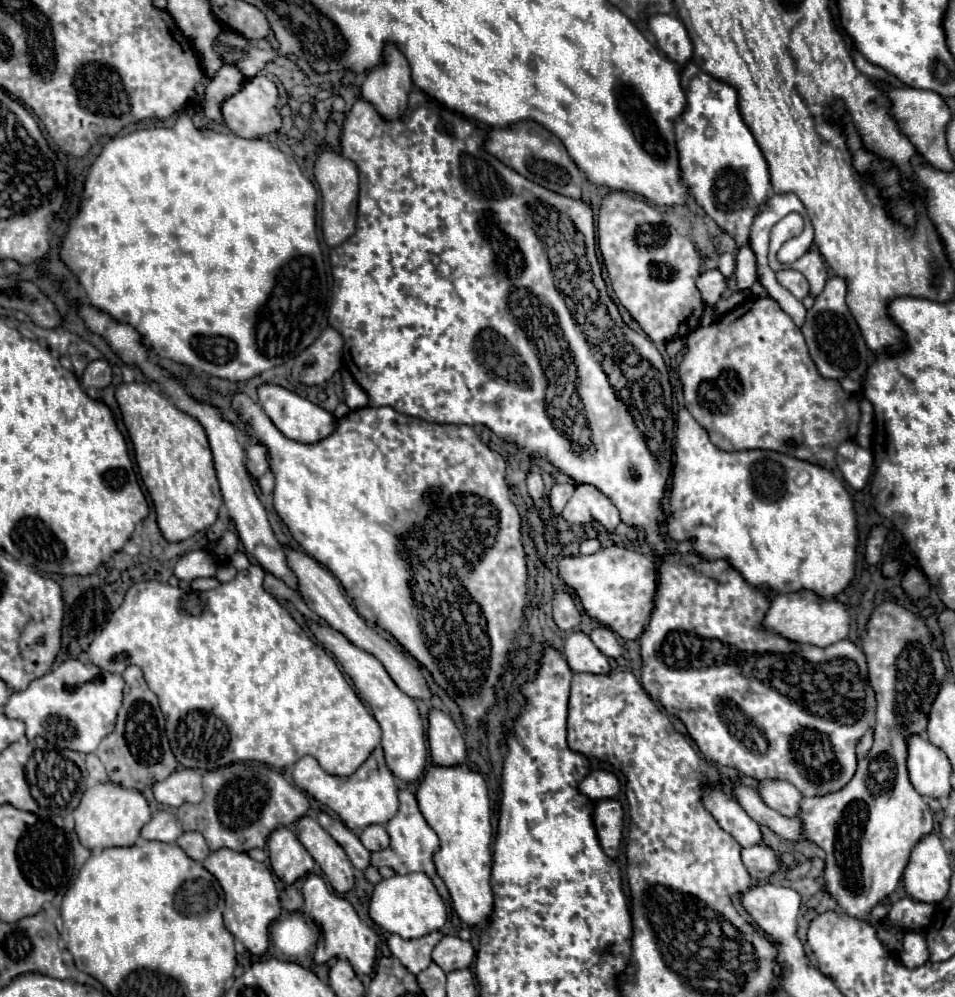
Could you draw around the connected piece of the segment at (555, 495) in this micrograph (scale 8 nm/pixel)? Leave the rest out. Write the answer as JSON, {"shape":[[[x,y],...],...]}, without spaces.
{"shape":[[[554,484],[552,486],[552,490],[550,490],[550,506],[552,506],[552,510],[558,514],[564,506],[566,506],[566,502],[572,498],[572,494],[574,494],[574,486],[572,484]]]}

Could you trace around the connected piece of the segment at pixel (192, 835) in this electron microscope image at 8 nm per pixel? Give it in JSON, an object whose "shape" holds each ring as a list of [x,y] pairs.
{"shape":[[[184,832],[176,844],[196,862],[202,862],[210,850],[208,850],[208,844],[206,844],[206,838],[200,834],[200,832]]]}

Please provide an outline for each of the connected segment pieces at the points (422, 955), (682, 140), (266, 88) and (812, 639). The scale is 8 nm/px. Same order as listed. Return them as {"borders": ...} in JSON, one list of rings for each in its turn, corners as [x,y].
{"borders":[[[[430,932],[422,938],[414,938],[414,940],[404,940],[404,938],[392,934],[388,940],[388,948],[390,948],[392,956],[396,956],[410,972],[418,974],[432,962],[430,954],[432,954],[434,946],[440,942],[440,938],[442,938],[442,932]]],[[[694,62],[682,68],[680,78],[686,94],[686,108],[674,122],[678,166],[682,184],[700,208],[726,232],[738,246],[748,242],[750,226],[760,210],[760,204],[770,194],[770,176],[766,160],[744,124],[738,92],[734,86],[702,72]]],[[[254,76],[254,78],[246,78],[246,84],[242,86],[242,90],[238,94],[230,96],[224,102],[222,114],[224,114],[226,124],[230,126],[230,130],[236,136],[260,138],[260,136],[274,134],[274,132],[278,132],[282,128],[282,116],[276,110],[276,102],[278,102],[276,84],[266,76]]],[[[800,590],[792,594],[776,594],[770,600],[770,608],[762,620],[762,628],[772,634],[780,634],[790,642],[812,644],[812,646],[830,646],[838,640],[844,640],[850,630],[850,616],[846,608],[836,600],[822,600],[814,592]]]]}

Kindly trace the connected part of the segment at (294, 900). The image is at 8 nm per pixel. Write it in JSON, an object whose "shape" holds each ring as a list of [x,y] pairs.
{"shape":[[[294,886],[284,888],[282,894],[280,894],[280,904],[282,904],[282,908],[288,910],[288,912],[296,912],[296,910],[300,910],[302,904],[304,904],[304,900],[302,900],[302,892],[300,892],[298,888],[294,888]]]}

